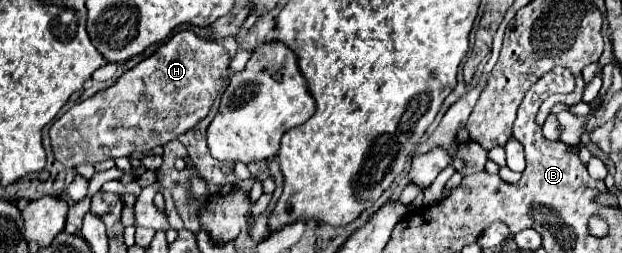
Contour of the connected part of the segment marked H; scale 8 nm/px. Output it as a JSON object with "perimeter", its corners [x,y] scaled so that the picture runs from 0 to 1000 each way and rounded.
{"perimeter":[[[310,123],[281,130],[265,178],[259,178],[243,225],[230,233],[207,281],[201,281],[178,344],[121,407],[105,439],[92,486],[82,502],[82,565],[92,636],[105,660],[124,660],[127,644],[156,644],[169,628],[185,628],[211,613],[217,597],[243,597],[256,573],[265,573],[288,534],[310,510],[323,470],[333,462],[342,399],[362,352],[371,296],[371,225],[362,186],[333,146],[320,146]]]}

